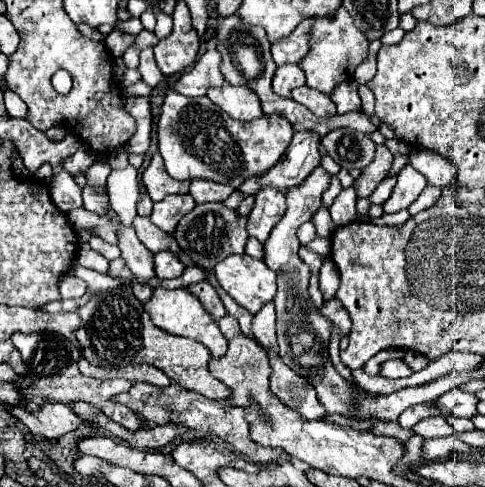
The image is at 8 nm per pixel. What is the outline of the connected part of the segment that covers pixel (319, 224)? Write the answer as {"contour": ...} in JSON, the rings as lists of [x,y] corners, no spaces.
{"contour":[[[321,207],[321,209],[313,215],[311,221],[313,221],[313,225],[315,225],[319,237],[331,237],[331,233],[333,233],[333,229],[335,229],[335,223],[331,221],[329,211],[327,211],[325,207]]]}

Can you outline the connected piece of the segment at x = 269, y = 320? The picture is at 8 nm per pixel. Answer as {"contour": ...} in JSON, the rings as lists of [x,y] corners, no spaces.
{"contour":[[[267,303],[255,317],[253,317],[253,327],[251,331],[255,333],[253,337],[267,349],[267,351],[275,351],[277,343],[275,343],[275,307],[273,303]]]}

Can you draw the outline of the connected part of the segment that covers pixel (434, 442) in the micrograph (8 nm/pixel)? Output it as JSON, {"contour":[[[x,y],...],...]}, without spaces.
{"contour":[[[455,436],[425,439],[421,457],[427,461],[437,461],[437,459],[447,459],[453,451],[467,451],[467,449],[469,447]]]}

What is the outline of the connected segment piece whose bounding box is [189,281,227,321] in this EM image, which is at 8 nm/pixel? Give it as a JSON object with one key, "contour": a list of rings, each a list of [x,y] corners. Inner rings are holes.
{"contour":[[[201,281],[201,283],[197,283],[197,285],[191,285],[189,291],[203,303],[203,307],[211,313],[211,317],[213,317],[215,321],[219,321],[221,317],[227,315],[227,311],[225,311],[225,307],[223,307],[223,303],[221,303],[215,287],[213,287],[209,281]]]}

